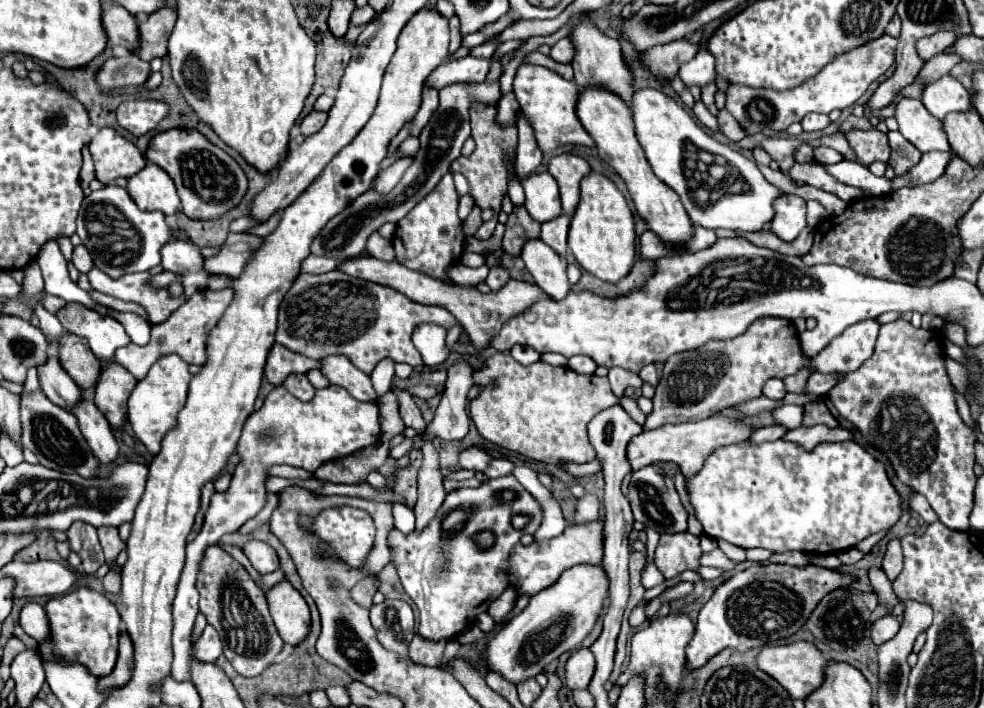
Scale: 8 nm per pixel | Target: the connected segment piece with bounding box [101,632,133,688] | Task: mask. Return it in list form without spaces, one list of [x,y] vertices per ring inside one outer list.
[[[121,632],[119,636],[119,654],[117,654],[117,664],[111,674],[101,678],[101,688],[111,688],[111,686],[125,686],[131,680],[133,672],[133,646],[129,642],[127,632]]]

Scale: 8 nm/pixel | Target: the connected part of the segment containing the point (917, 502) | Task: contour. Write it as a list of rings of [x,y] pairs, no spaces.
[[[911,492],[911,498],[909,498],[909,508],[913,512],[917,512],[925,522],[931,522],[931,520],[937,520],[937,514],[933,512],[933,508],[929,506],[929,502],[917,494],[917,492]]]

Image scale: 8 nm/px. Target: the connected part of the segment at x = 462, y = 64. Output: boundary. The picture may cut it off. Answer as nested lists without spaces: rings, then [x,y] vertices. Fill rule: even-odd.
[[[471,56],[455,62],[445,60],[435,72],[429,74],[429,78],[425,80],[425,88],[441,90],[457,82],[483,82],[487,72],[489,72],[489,60],[471,58]]]

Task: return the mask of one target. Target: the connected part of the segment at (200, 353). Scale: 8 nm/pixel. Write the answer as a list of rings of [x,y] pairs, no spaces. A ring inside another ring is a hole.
[[[225,288],[221,292],[209,292],[209,290],[195,292],[165,322],[151,328],[151,340],[147,346],[129,344],[125,348],[119,348],[115,352],[115,362],[121,364],[125,370],[129,370],[135,376],[135,380],[143,380],[145,374],[149,372],[149,366],[153,366],[161,356],[167,356],[167,354],[179,354],[189,364],[205,364],[205,360],[207,360],[207,332],[213,328],[213,324],[217,324],[221,320],[223,312],[229,308],[233,298],[235,298],[233,288]]]

